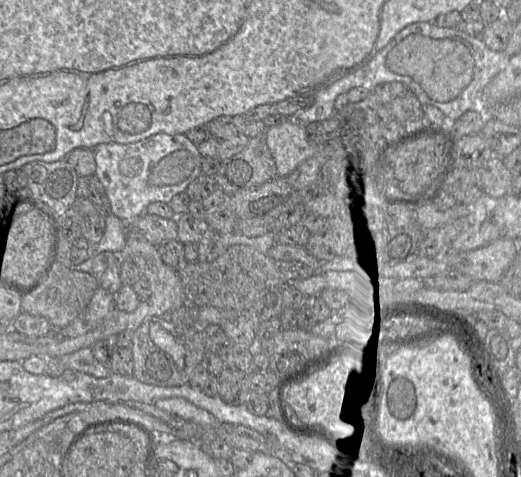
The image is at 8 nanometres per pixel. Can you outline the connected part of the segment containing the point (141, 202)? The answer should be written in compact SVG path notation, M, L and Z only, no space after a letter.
M157 133L134 143L102 143L94 149L96 171L95 174L104 185L110 200L110 213L116 215L127 224L143 215L147 207L153 202L169 203L172 198L185 192L188 186L202 173L203 156L197 144L186 134Z

